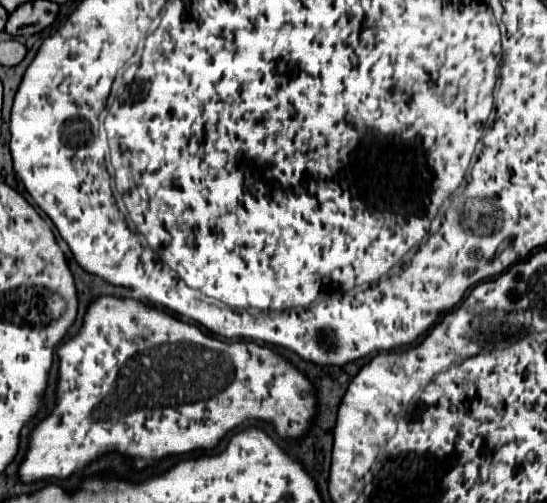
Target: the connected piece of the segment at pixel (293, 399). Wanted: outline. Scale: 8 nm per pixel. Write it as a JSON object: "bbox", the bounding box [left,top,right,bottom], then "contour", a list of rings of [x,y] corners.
{"bbox":[20,297,316,483],"contour":[[[100,297],[88,307],[80,333],[64,343],[58,349],[58,355],[58,403],[52,415],[40,421],[32,431],[28,455],[20,465],[24,483],[48,477],[66,479],[81,472],[96,455],[106,451],[128,453],[136,457],[136,469],[142,469],[166,455],[216,447],[226,431],[238,427],[246,419],[270,421],[282,437],[298,439],[306,433],[316,409],[310,381],[268,347],[248,341],[218,341],[204,335],[196,325],[184,323],[154,307],[146,307],[136,299]]]}

